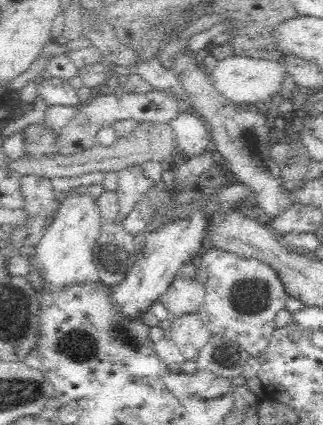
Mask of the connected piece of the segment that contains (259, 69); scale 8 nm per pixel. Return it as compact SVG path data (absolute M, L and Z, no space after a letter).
M233 54L218 60L210 72L210 81L216 90L231 103L264 105L277 90L281 90L283 77L287 76L282 62L265 61L263 59Z

